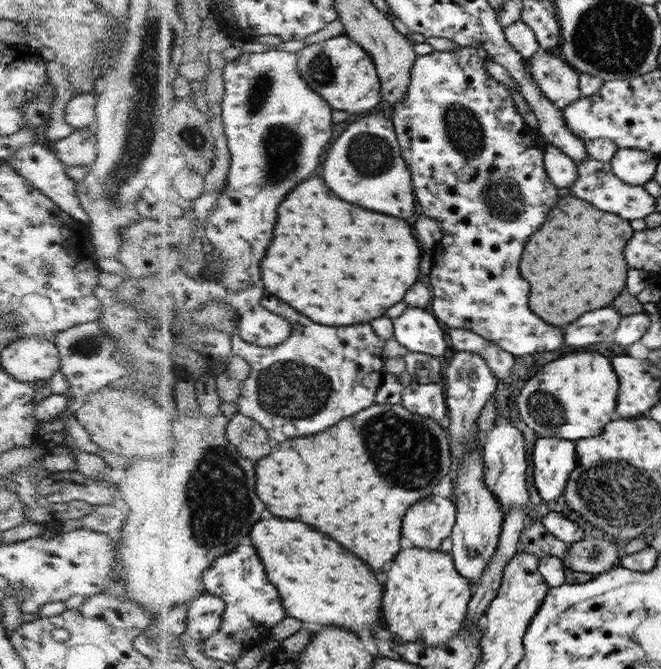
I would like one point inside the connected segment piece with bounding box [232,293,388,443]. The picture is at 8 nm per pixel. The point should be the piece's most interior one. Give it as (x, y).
(322, 374)

